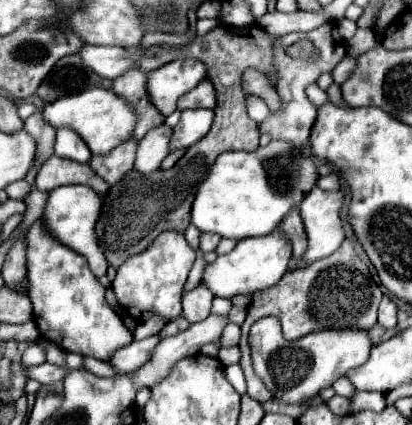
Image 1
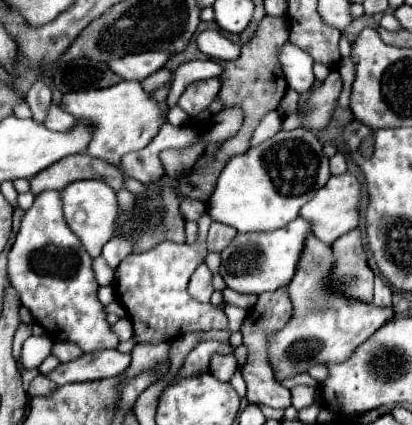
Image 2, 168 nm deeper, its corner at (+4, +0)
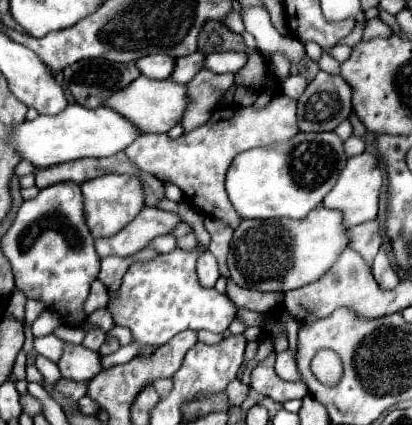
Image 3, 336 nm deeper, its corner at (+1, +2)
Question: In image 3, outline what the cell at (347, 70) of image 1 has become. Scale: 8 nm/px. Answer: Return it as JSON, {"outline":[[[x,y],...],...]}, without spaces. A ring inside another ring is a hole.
{"outline":[[[320,71],[298,99],[300,131],[334,131],[352,109],[352,89],[340,75]]]}

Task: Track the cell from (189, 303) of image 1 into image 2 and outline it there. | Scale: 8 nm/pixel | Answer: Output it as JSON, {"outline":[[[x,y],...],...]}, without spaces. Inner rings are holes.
{"outline":[[[201,263],[195,273],[191,275],[191,281],[189,281],[189,295],[201,303],[209,301],[211,293],[213,293],[213,285],[211,285],[211,271],[207,269],[205,263]]]}

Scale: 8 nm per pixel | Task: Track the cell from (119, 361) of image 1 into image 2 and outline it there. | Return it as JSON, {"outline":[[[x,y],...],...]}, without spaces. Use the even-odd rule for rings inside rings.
{"outline":[[[103,349],[93,353],[83,353],[81,357],[59,363],[55,371],[47,377],[57,385],[77,383],[77,381],[97,381],[123,373],[129,367],[129,353],[119,353],[117,349]]]}

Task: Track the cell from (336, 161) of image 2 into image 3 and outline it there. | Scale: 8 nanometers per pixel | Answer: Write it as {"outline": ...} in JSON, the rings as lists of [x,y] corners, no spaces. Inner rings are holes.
{"outline":[[[350,137],[346,143],[344,143],[344,151],[346,151],[346,155],[348,157],[354,157],[354,155],[358,155],[358,153],[362,153],[364,151],[364,141],[360,139],[360,137]]]}

